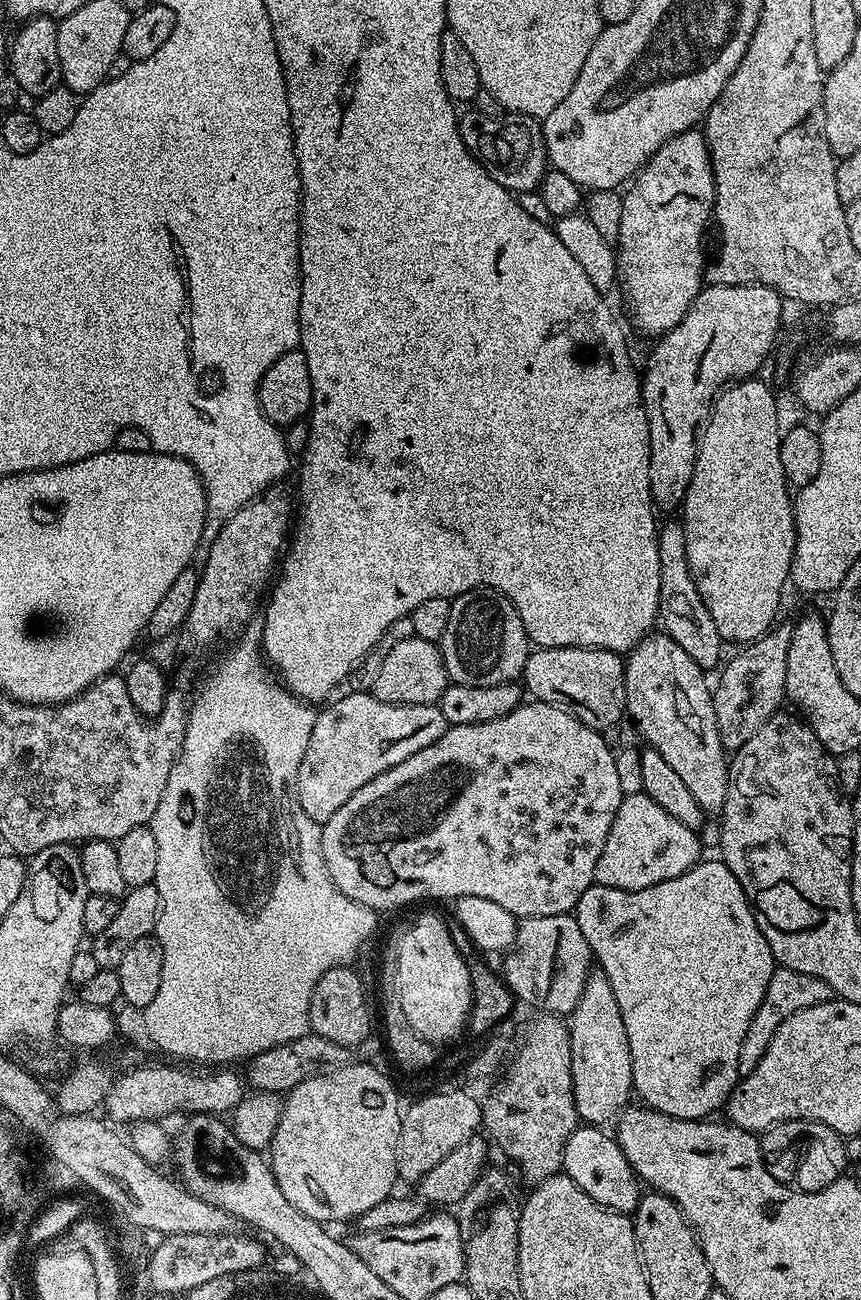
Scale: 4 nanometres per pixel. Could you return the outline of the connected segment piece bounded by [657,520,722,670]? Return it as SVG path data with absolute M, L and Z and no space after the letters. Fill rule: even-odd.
M678 520L665 525L663 523L657 531L657 536L660 582L659 627L665 636L674 638L674 642L678 642L678 646L682 646L682 650L686 650L690 658L694 658L698 667L705 670L711 670L712 667L715 669L721 663L722 641L718 634L718 626L714 626L714 618L710 618L710 610L706 610L706 602L702 594L698 594L696 580L690 574L689 559L686 558L684 525Z

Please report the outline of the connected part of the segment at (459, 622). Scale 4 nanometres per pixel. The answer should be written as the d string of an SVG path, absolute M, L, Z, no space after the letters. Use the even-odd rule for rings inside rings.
M477 586L452 600L450 622L438 647L451 683L498 686L513 683L523 673L530 641L519 610L501 593Z

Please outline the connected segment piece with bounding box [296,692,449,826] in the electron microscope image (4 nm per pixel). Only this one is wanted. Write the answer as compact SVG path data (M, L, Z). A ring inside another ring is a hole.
M348 692L341 700L335 700L316 717L296 779L302 810L321 826L334 818L366 782L398 766L398 762L406 762L410 754L426 750L449 728L436 704L387 704L371 692Z

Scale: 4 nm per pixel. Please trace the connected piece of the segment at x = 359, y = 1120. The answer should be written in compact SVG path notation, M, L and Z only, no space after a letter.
M349 1062L343 1064L340 1068L332 1069L330 1072L319 1072L317 1076L306 1078L301 1084L294 1086L292 1091L283 1097L283 1102L282 1118L278 1122L278 1130L274 1130L274 1138L270 1145L270 1153L272 1152L270 1163L272 1173L282 1190L282 1194L286 1194L286 1199L292 1205L298 1206L298 1210L302 1210L302 1214L321 1222L329 1222L328 1220L348 1220L348 1222L352 1222L355 1221L356 1217L366 1214L366 1210L370 1210L370 1206L378 1206L378 1202L387 1200L389 1196L393 1195L395 1188L392 1187L398 1184L396 1147L400 1137L402 1104L396 1101L395 1086L374 1065Z

